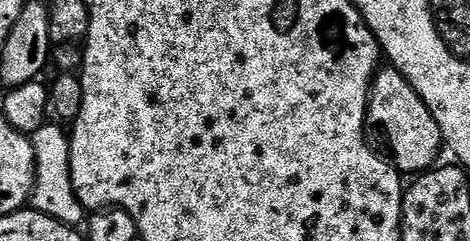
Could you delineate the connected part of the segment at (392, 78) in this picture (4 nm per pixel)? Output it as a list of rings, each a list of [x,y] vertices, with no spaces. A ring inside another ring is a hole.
[[[392,69],[378,70],[371,83],[371,94],[369,97],[368,122],[373,123],[385,134],[389,142],[391,162],[398,171],[402,173],[424,173],[438,162],[437,154],[443,151],[443,140],[441,130],[431,117],[427,105],[411,89],[411,85],[398,71]],[[434,162],[434,163],[433,163]]]

